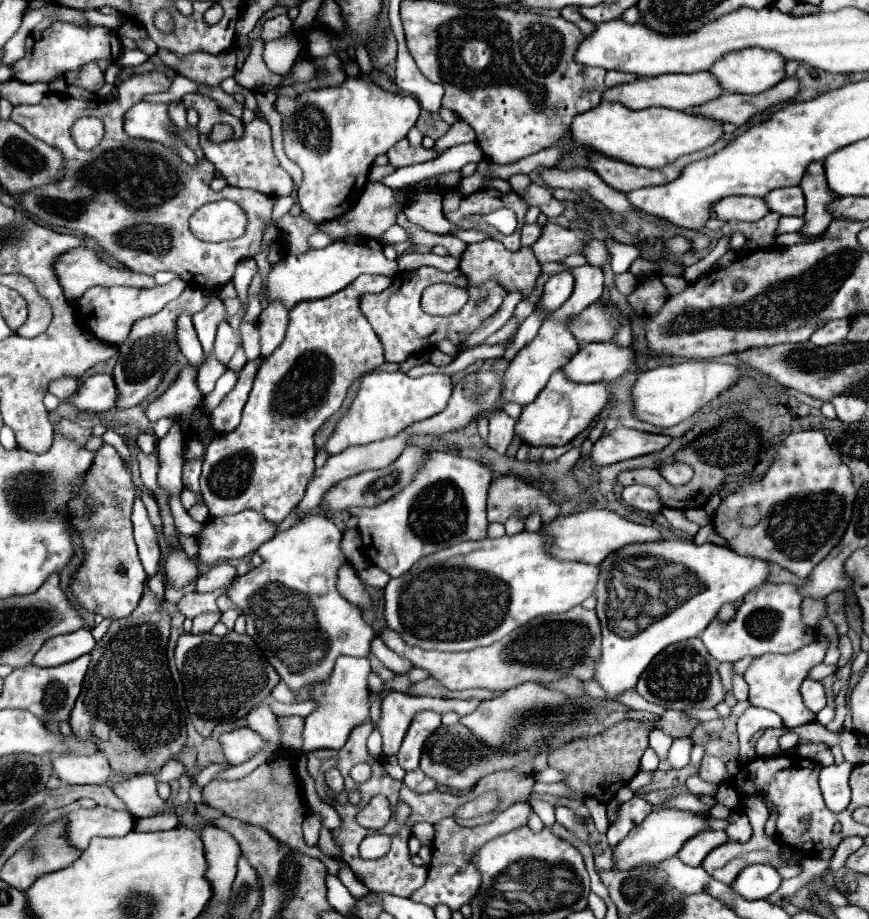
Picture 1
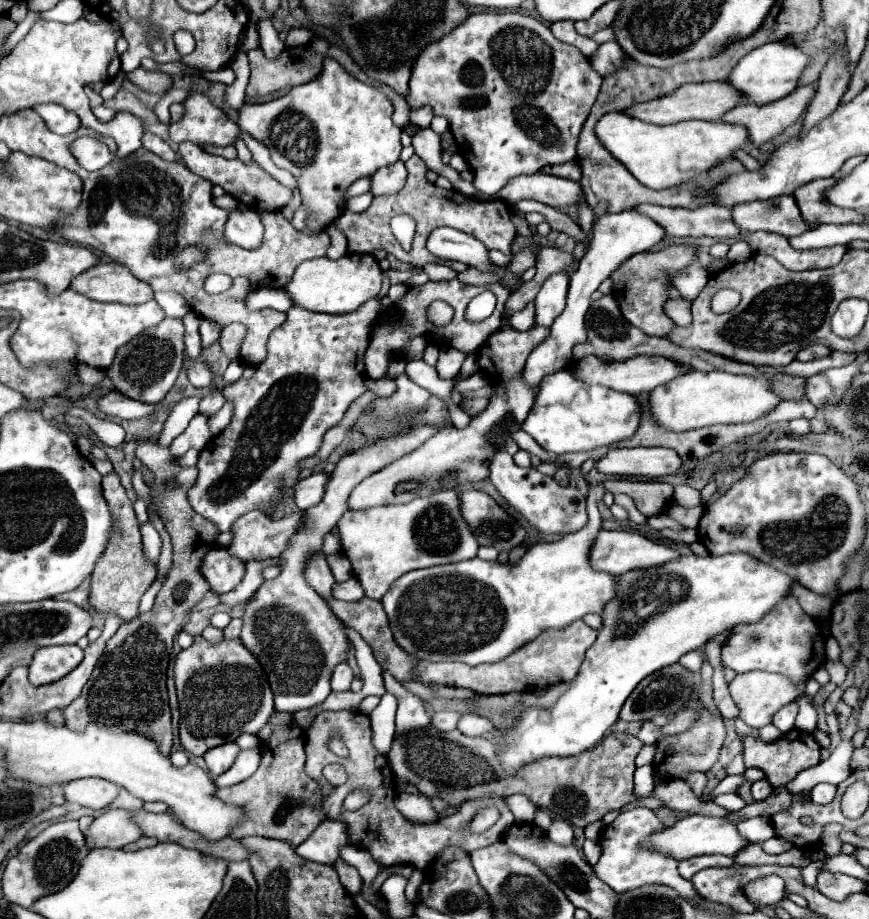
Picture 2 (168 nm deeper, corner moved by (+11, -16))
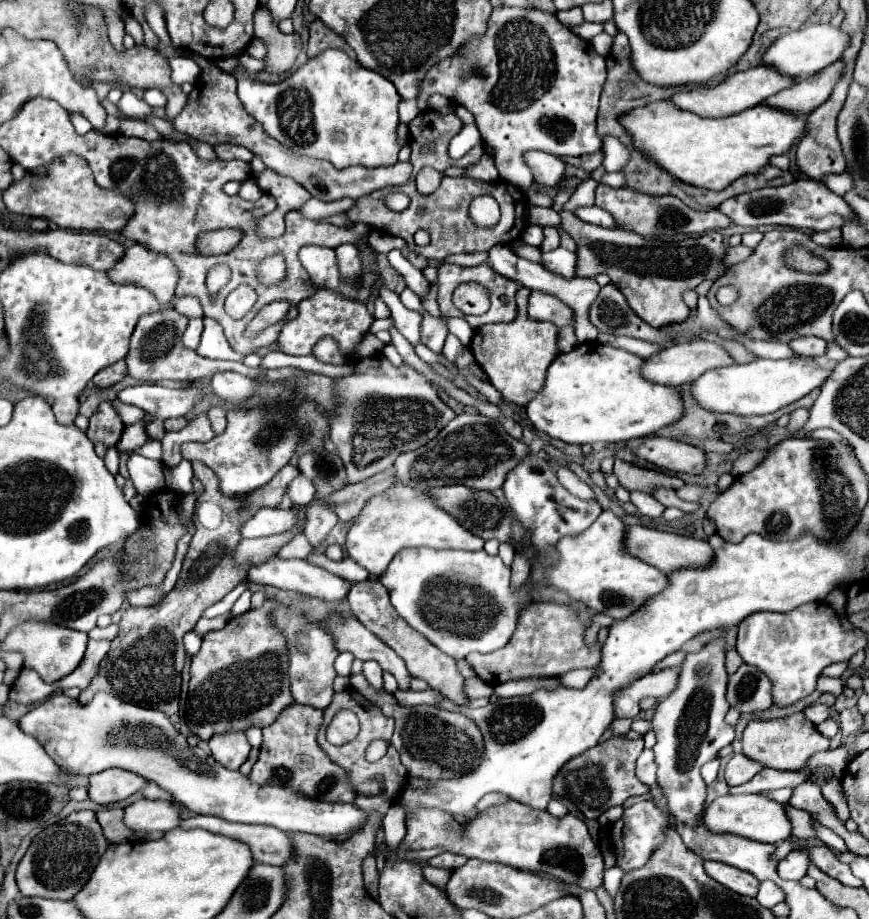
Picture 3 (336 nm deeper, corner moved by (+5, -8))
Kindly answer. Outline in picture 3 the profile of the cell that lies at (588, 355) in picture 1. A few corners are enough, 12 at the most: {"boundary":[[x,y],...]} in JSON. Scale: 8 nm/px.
{"boundary":[[680,342],[646,360],[652,382],[682,386],[732,366],[716,342]]}

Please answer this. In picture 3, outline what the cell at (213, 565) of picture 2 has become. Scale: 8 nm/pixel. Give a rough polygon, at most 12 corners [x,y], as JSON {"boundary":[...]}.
{"boundary":[[302,528],[242,540],[234,560],[260,564],[288,544]]}

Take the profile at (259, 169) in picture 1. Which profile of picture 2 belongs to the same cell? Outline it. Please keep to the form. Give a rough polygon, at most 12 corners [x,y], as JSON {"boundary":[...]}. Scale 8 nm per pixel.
{"boundary":[[182,142],[182,162],[250,208],[280,210],[292,190],[258,162],[226,160]]}

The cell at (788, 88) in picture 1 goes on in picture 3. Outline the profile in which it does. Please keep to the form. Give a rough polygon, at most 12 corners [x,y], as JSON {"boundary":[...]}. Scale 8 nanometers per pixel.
{"boundary":[[842,60],[764,104],[806,116],[830,98]]}

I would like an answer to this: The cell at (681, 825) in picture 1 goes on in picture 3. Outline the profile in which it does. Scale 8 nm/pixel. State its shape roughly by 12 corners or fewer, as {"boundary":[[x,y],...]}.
{"boundary":[[726,794],[706,806],[712,832],[778,844],[792,836],[788,804]]}

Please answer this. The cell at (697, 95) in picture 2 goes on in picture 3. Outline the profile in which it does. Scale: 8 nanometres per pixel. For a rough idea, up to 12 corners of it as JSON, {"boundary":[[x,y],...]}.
{"boundary":[[774,66],[736,72],[712,88],[674,94],[698,116],[722,118],[796,84]]}

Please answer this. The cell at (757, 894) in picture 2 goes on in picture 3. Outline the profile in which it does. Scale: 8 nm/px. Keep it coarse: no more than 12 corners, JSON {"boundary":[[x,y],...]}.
{"boundary":[[806,848],[792,850],[778,864],[784,880],[800,880],[810,856]]}

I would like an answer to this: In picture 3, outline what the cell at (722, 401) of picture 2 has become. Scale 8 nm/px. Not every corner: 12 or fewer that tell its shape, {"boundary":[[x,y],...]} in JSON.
{"boundary":[[814,358],[754,360],[692,382],[702,408],[770,414],[820,388]]}

